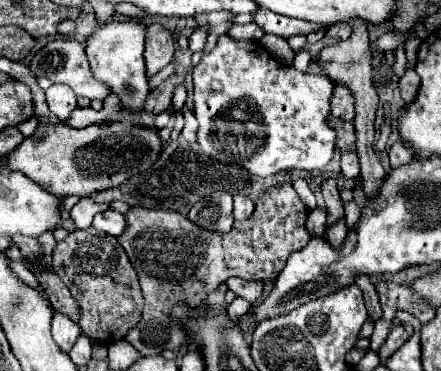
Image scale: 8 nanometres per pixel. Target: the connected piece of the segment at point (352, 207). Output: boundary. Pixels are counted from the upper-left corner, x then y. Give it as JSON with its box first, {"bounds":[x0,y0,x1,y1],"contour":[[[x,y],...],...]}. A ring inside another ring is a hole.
{"bounds":[345,201,361,229],"contour":[[[351,201],[345,205],[345,223],[347,229],[353,229],[353,225],[357,225],[357,221],[361,219],[361,209]]]}

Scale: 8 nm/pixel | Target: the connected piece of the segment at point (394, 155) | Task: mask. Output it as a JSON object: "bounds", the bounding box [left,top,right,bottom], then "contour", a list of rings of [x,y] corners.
{"bounds":[389,141,413,169],"contour":[[[397,141],[391,151],[389,151],[389,163],[391,163],[391,169],[397,169],[397,167],[403,167],[403,165],[409,165],[413,161],[413,153],[405,149],[405,145],[401,141]]]}

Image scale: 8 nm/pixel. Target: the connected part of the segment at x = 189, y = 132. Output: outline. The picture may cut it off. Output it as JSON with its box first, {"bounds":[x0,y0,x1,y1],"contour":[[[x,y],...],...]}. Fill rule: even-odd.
{"bounds":[181,105,199,145],"contour":[[[183,105],[183,119],[185,119],[185,127],[181,131],[181,137],[190,144],[195,145],[197,143],[197,127],[199,125],[197,125],[197,119],[195,119],[193,111],[187,105]]]}

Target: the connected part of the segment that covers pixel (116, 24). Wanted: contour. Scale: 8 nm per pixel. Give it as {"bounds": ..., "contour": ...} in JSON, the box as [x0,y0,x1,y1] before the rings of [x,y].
{"bounds":[87,21,151,113],"contour":[[[111,21],[99,27],[87,41],[87,57],[97,81],[105,83],[111,93],[121,101],[121,111],[139,113],[151,95],[143,61],[143,23],[137,21]]]}

